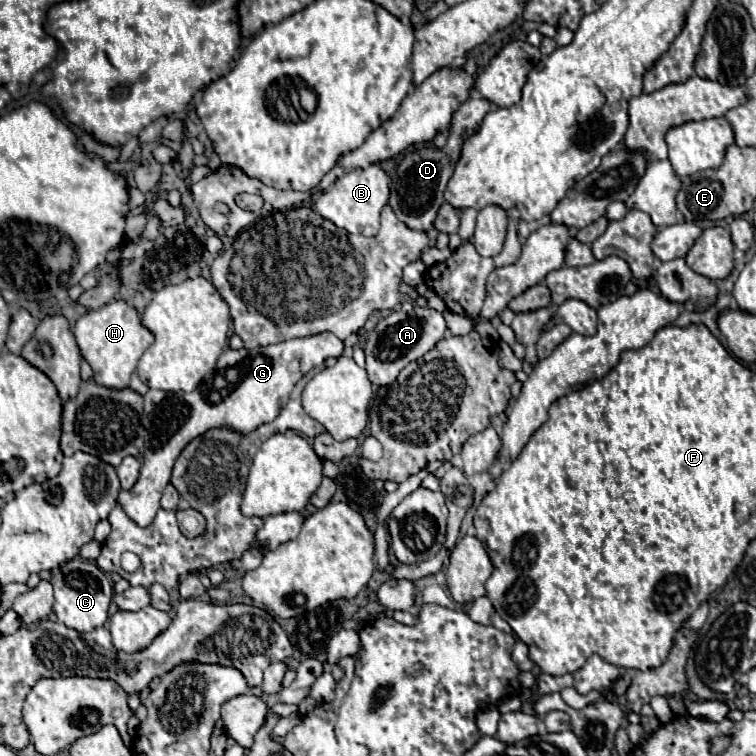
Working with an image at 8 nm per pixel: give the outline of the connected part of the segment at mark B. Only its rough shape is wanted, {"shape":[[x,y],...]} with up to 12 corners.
{"shape":[[377,163],[353,169],[315,199],[313,211],[373,237],[389,201]]}

